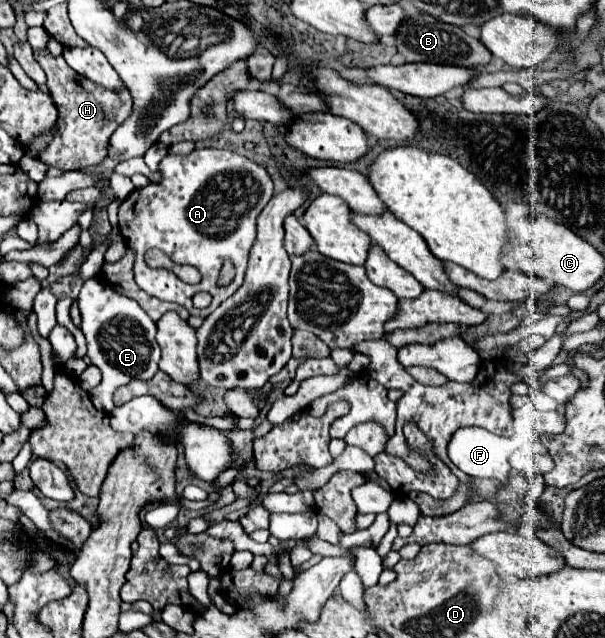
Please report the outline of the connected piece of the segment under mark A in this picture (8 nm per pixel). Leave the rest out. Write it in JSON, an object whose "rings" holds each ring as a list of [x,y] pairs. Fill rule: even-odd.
{"rings":[[[196,148],[194,152],[190,152],[186,156],[170,156],[168,154],[158,164],[158,172],[162,176],[160,182],[154,182],[154,184],[144,186],[144,188],[136,188],[120,204],[120,226],[118,228],[120,228],[122,238],[126,240],[126,246],[132,248],[136,254],[134,276],[136,276],[136,282],[140,284],[140,288],[154,298],[160,298],[166,302],[176,302],[176,304],[184,306],[190,314],[206,318],[226,300],[226,296],[232,296],[244,282],[244,274],[246,274],[246,266],[248,266],[248,254],[250,254],[250,248],[256,240],[256,218],[272,198],[272,180],[270,180],[264,166],[260,166],[260,164],[256,164],[256,162],[248,160],[246,156],[240,156],[236,152],[218,150],[218,148]],[[150,248],[162,250],[174,264],[190,264],[190,266],[198,268],[202,274],[202,282],[192,286],[192,284],[182,282],[172,270],[148,268],[144,264],[144,252]],[[224,260],[234,262],[236,278],[230,286],[220,288],[220,286],[216,286],[216,280],[220,276],[220,268],[222,268]],[[196,292],[210,292],[212,304],[204,310],[194,308],[192,296]]]}

